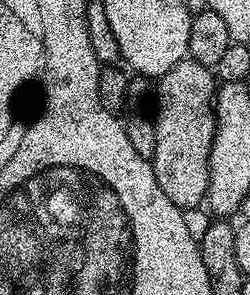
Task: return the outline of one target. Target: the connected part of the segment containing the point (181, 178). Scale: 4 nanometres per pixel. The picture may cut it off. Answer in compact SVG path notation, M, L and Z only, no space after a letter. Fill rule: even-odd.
M185 58L170 66L164 76L159 77L156 88L156 112L154 111L154 154L152 169L162 194L182 210L196 208L205 203L208 195L208 171L210 170L210 146L216 133L216 110L214 101L218 80L213 69L202 66L197 60Z

